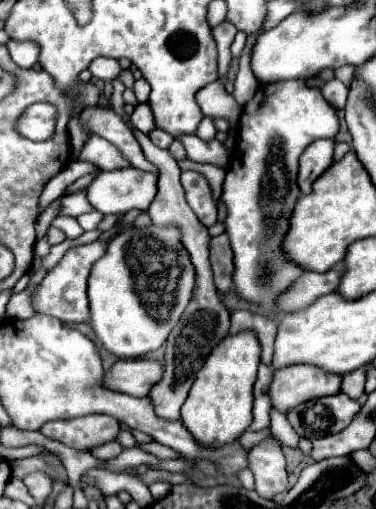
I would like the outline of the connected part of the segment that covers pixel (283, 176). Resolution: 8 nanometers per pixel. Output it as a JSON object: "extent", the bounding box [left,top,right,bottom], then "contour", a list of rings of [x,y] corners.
{"extent":[221,80,339,316],"contour":[[[291,80],[291,82],[273,82],[273,84],[259,84],[257,92],[251,102],[243,106],[239,118],[239,144],[231,154],[231,162],[227,168],[227,176],[223,182],[221,200],[227,204],[227,234],[235,254],[235,290],[241,298],[255,302],[265,310],[265,314],[279,316],[273,310],[273,300],[281,294],[293,280],[297,280],[303,270],[291,262],[287,262],[281,254],[281,242],[287,232],[287,220],[291,210],[299,198],[297,186],[297,170],[299,170],[299,156],[301,152],[319,138],[333,138],[339,130],[339,120],[335,108],[323,98],[319,86],[309,86],[307,80]]]}

